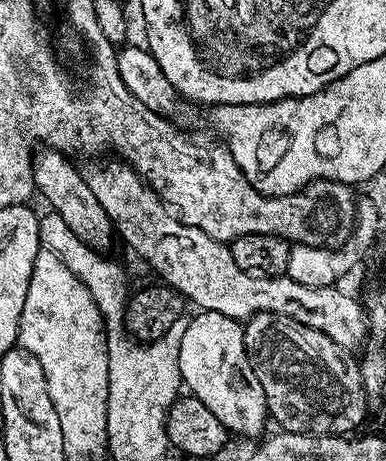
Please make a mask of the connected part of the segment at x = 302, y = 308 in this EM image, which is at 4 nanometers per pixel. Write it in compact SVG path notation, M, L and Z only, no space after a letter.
M112 159L116 161L108 162L104 161L101 165L92 165L89 169L86 169L84 173L84 178L86 183L90 187L90 191L94 191L94 196L97 197L98 203L102 203L102 211L106 211L106 215L112 221L112 228L120 237L157 273L159 280L163 284L169 285L172 289L177 289L180 294L184 297L185 302L191 303L192 301L197 306L195 307L200 311L218 311L218 315L226 315L227 317L232 317L238 322L247 322L248 318L252 317L256 313L277 313L278 315L286 315L290 319L294 319L298 323L302 323L306 327L314 327L314 331L322 331L322 335L326 335L334 342L335 345L339 345L341 350L349 351L357 345L357 347L363 346L366 341L366 314L363 310L363 306L359 300L356 301L348 293L343 293L340 287L333 287L327 285L326 287L306 287L302 283L298 283L294 279L290 279L287 275L282 277L257 277L254 273L247 273L242 271L238 267L238 263L234 263L234 255L232 254L231 248L225 242L214 239L210 235L206 235L206 231L198 231L198 227L190 227L185 221L180 220L176 216L175 212L169 206L165 205L161 201L158 194L156 194L152 189L149 189L148 185L141 177L136 174L132 168L130 168L127 163L120 159Z

